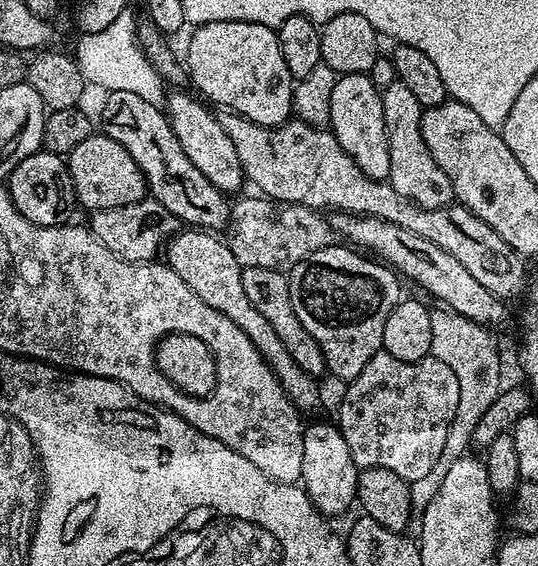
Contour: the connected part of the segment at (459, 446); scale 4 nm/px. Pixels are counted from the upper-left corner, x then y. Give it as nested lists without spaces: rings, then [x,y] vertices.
[[[446,308],[432,309],[431,323],[433,340],[430,357],[441,360],[441,364],[449,364],[449,368],[453,368],[457,376],[459,403],[451,421],[451,431],[445,440],[445,448],[441,448],[441,456],[437,456],[437,464],[433,464],[433,468],[426,476],[421,476],[421,480],[410,483],[411,505],[415,508],[425,507],[429,500],[433,500],[437,488],[441,488],[441,480],[445,480],[445,472],[449,472],[451,465],[468,453],[467,448],[472,445],[472,434],[477,424],[505,386],[503,366],[499,363],[499,350],[495,347],[494,336],[491,335],[494,333],[488,327]]]

